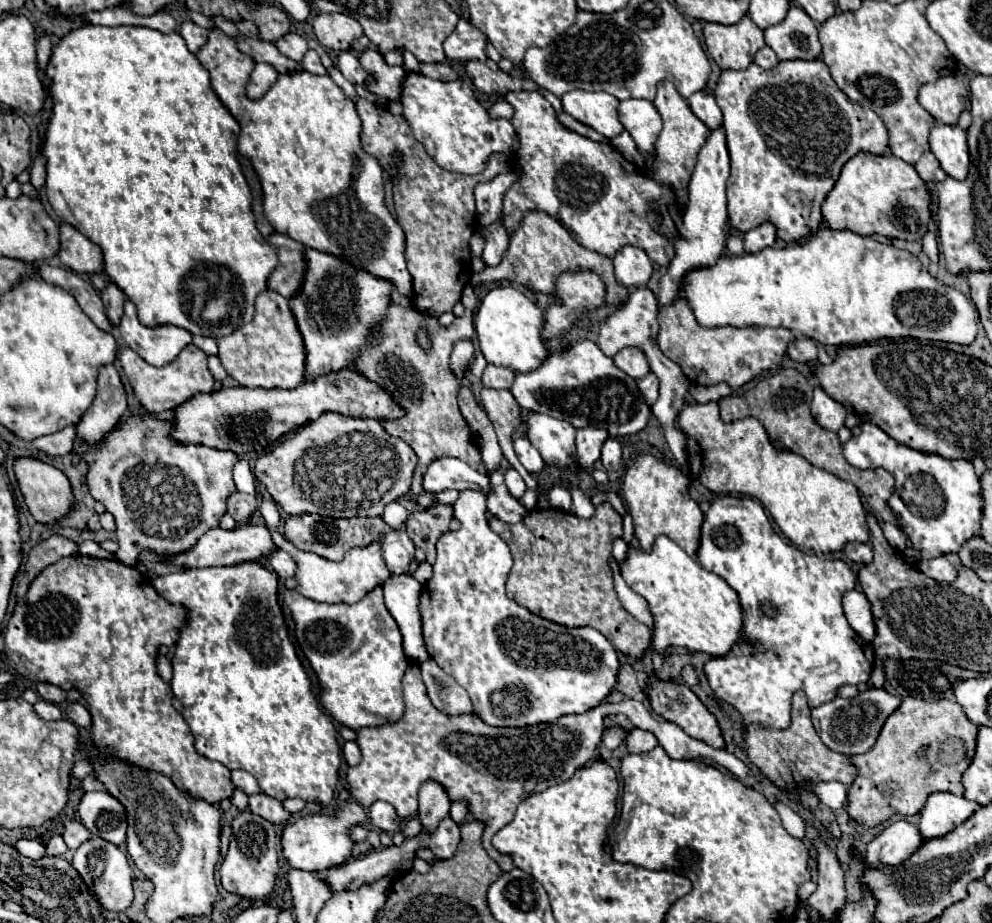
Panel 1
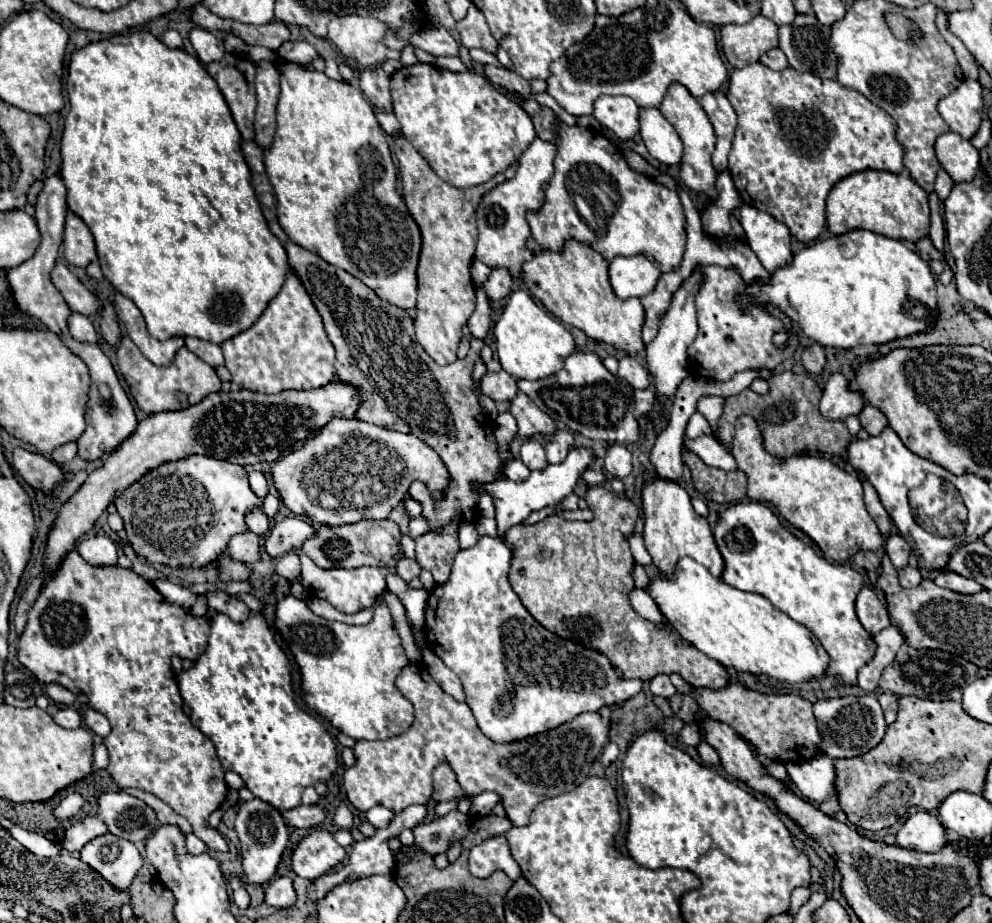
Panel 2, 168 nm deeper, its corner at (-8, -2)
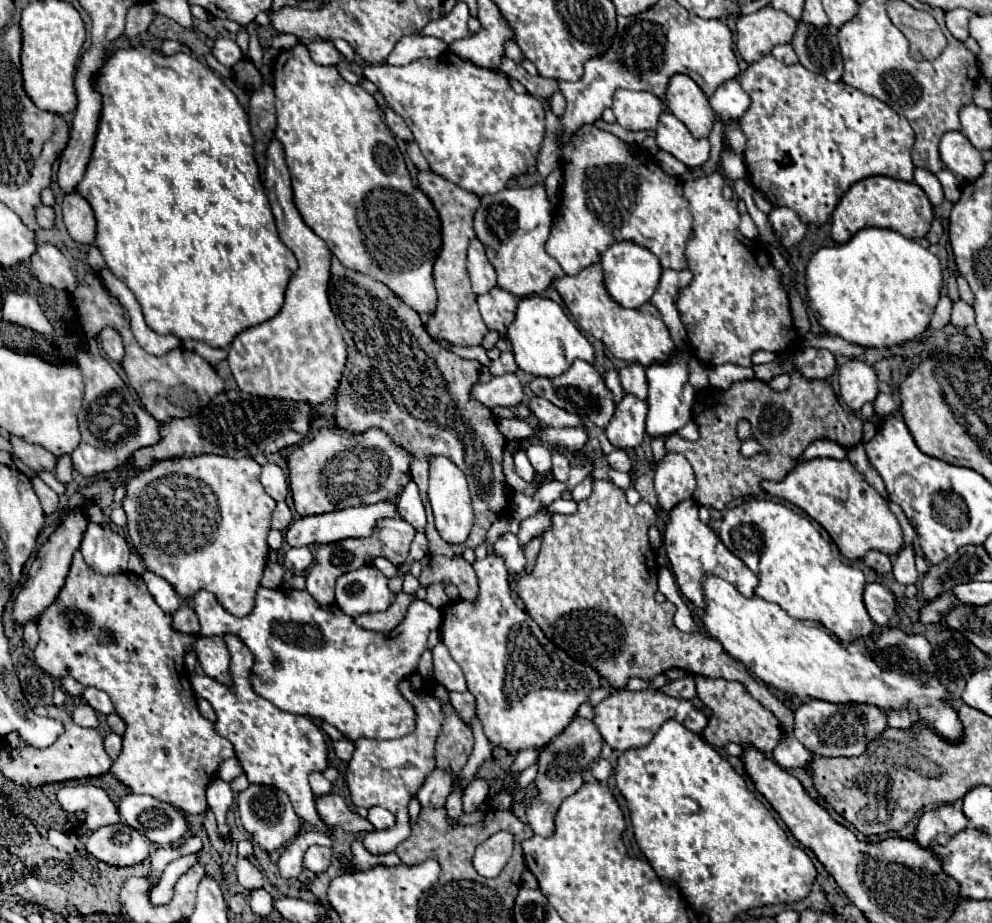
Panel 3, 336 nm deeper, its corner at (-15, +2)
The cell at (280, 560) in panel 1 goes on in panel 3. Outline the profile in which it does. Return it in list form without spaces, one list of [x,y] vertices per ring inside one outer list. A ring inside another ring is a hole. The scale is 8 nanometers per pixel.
[[[295,547],[295,549],[289,549],[285,553],[283,561],[285,561],[285,567],[291,569],[293,573],[303,573],[305,569],[311,567],[313,555],[311,555],[309,547]]]

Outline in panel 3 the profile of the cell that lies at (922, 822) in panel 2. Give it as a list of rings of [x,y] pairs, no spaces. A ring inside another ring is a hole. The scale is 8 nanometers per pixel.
[[[941,805],[935,807],[931,811],[925,811],[919,819],[917,825],[917,833],[915,833],[915,841],[919,845],[945,845],[953,835],[961,833],[965,827],[969,825],[967,817],[963,815],[963,811],[955,805]]]

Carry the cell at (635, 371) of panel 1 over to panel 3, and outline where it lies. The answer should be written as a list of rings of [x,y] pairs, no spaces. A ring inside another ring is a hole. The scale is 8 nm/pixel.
[[[631,363],[623,369],[619,369],[619,381],[623,387],[623,393],[631,393],[639,399],[647,399],[647,377],[645,369],[637,363]]]

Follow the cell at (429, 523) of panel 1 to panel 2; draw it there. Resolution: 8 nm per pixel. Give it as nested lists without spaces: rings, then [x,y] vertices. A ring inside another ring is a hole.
[[[450,521],[438,531],[428,531],[416,541],[416,561],[422,569],[428,569],[434,575],[436,583],[448,579],[452,561],[460,549],[458,545],[458,527],[456,521]]]

